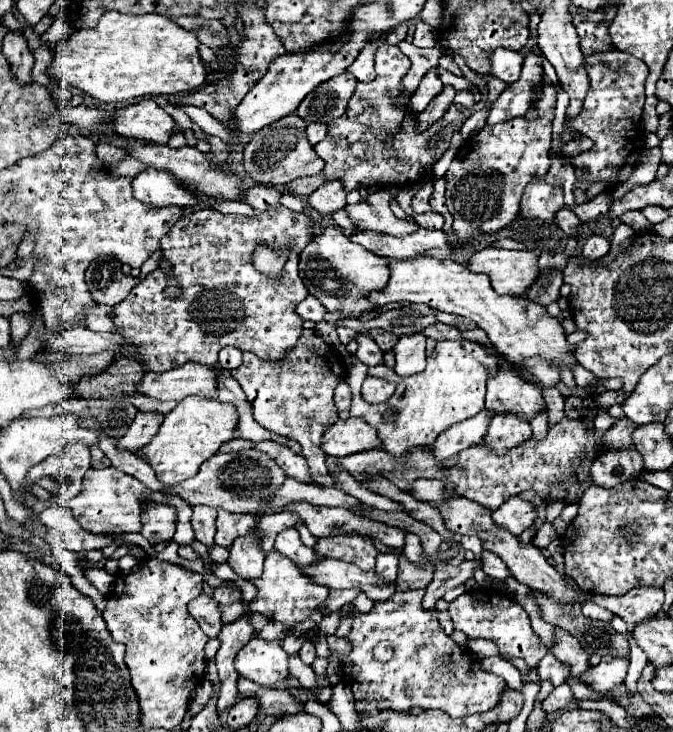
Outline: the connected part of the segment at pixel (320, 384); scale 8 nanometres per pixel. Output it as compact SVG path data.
M303 329L298 345L290 351L286 361L274 365L272 361L262 361L252 353L244 353L244 361L230 375L240 383L248 401L254 407L254 419L268 431L294 439L302 445L304 457L310 465L312 483L332 487L334 479L330 477L322 453L322 433L328 425L338 421L338 409L334 405L334 389L340 381L346 379L346 367L340 355L320 337L316 331Z

